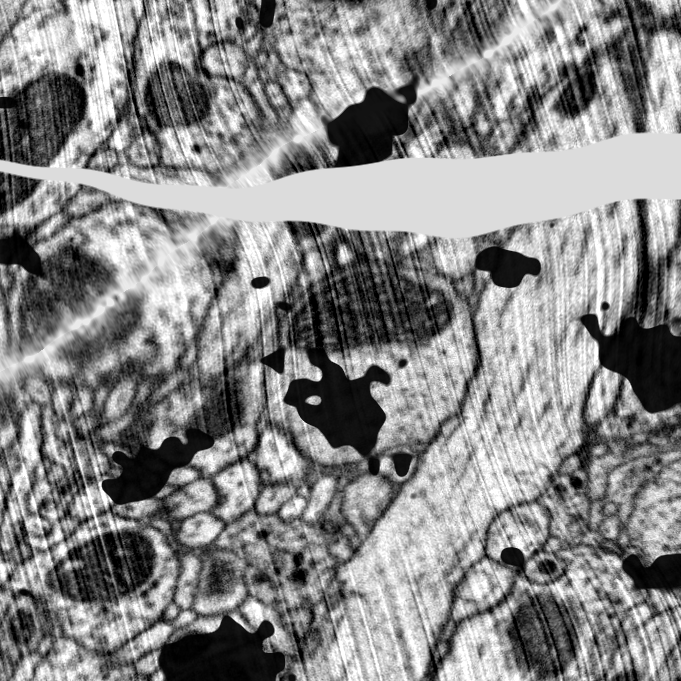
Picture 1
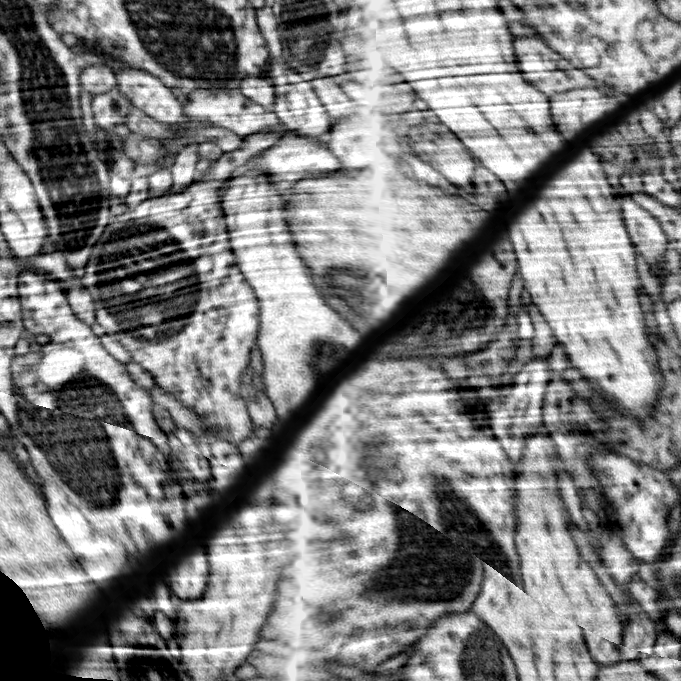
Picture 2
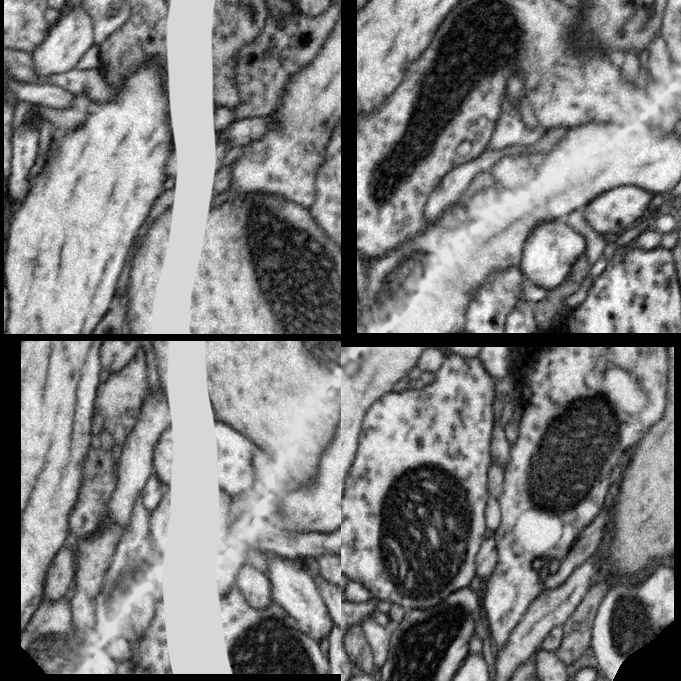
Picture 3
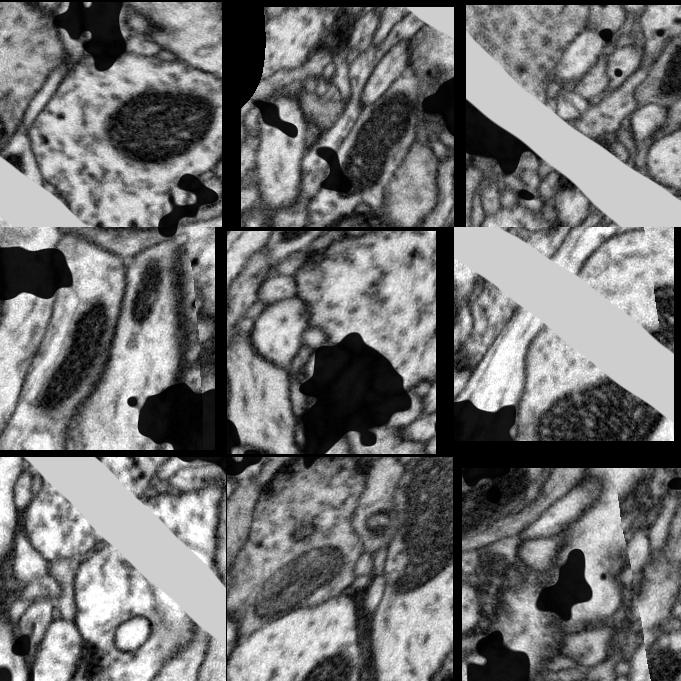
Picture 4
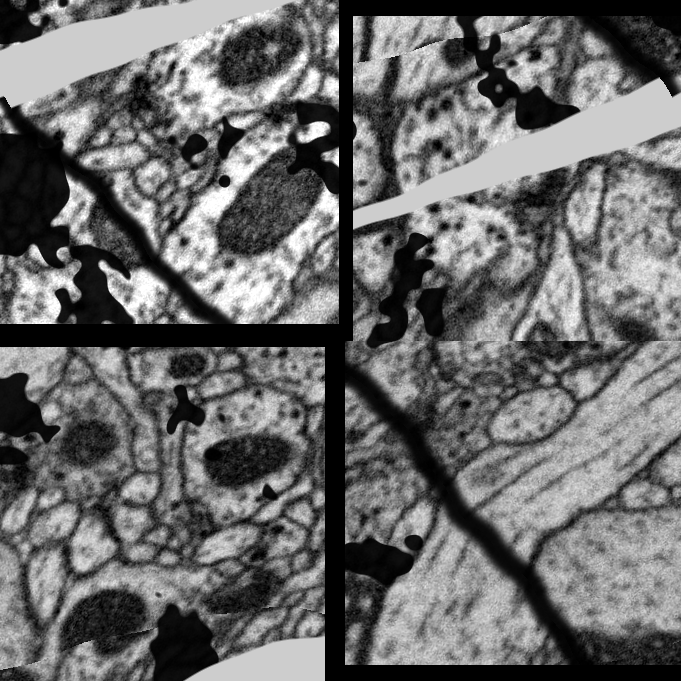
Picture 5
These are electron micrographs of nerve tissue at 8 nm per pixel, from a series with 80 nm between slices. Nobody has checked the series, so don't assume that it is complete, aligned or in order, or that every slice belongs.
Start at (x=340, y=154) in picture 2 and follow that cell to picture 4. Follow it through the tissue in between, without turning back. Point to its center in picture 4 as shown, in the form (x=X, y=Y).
(x=677, y=658)

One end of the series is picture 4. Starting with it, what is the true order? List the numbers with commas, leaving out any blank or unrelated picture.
4, 3, 2, 1, 5

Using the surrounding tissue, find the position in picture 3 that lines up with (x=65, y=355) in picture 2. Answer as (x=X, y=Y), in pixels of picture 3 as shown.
(x=529, y=539)

